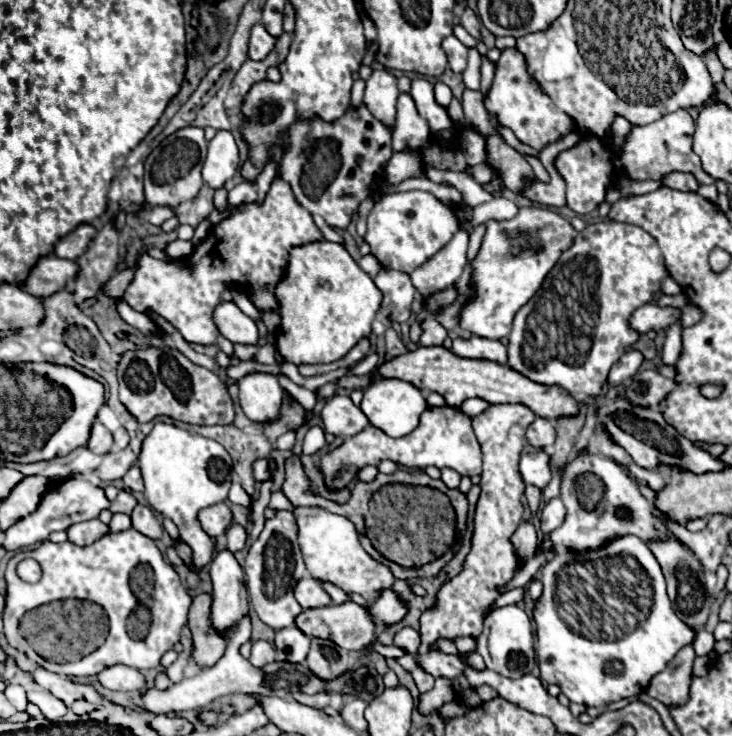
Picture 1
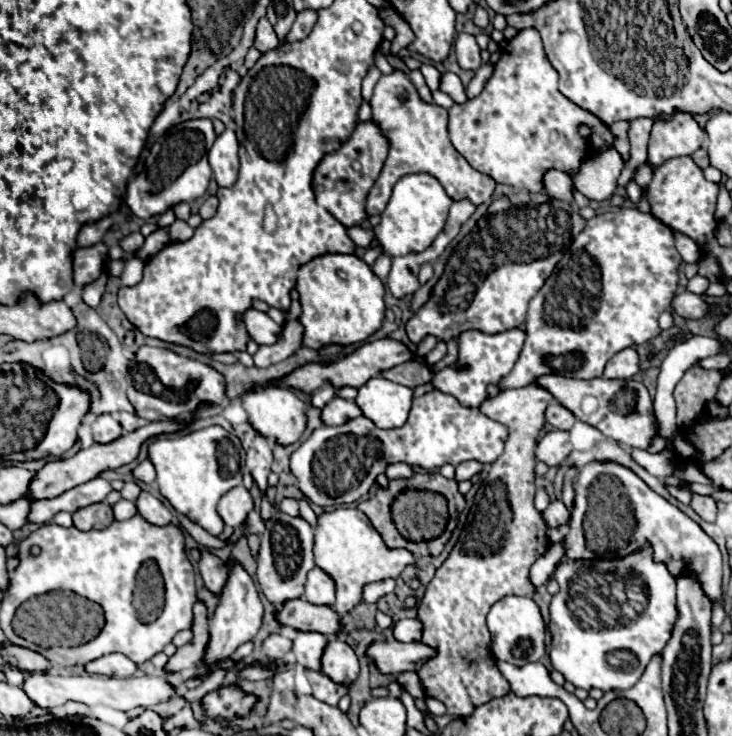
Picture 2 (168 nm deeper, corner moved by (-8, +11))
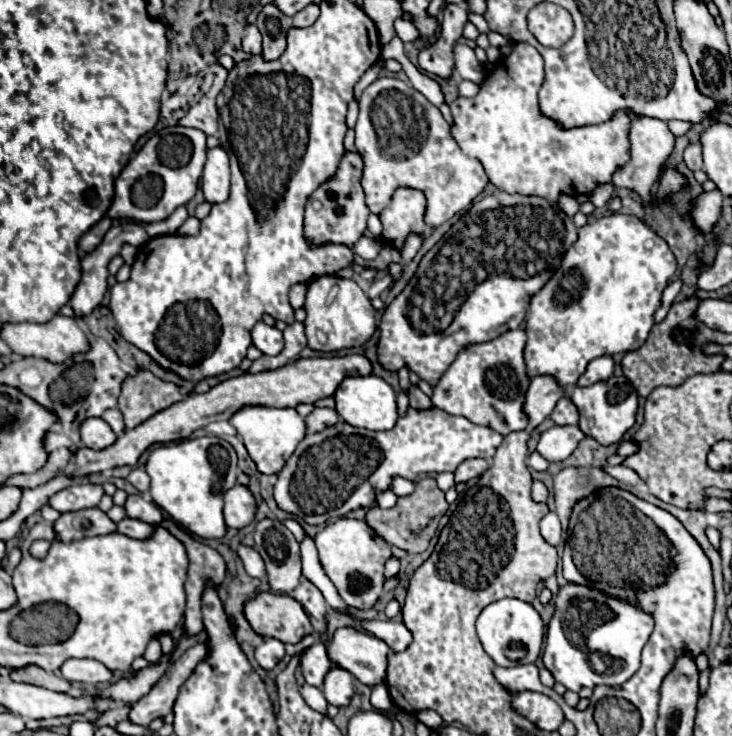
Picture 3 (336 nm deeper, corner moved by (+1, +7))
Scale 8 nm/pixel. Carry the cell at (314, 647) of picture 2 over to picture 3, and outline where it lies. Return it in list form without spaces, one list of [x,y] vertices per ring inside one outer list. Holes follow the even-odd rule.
[[[314,643],[300,655],[300,669],[302,669],[302,675],[308,685],[322,687],[324,675],[328,673],[330,665],[332,665],[332,661],[328,659],[324,643]]]

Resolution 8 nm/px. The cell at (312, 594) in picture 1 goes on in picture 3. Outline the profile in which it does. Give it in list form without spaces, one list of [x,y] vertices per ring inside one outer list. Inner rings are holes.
[[[302,579],[300,585],[294,589],[292,597],[304,605],[304,609],[308,611],[308,615],[312,619],[318,619],[318,621],[324,619],[324,615],[326,615],[326,601],[324,601],[320,589],[314,583],[310,583],[308,579]]]

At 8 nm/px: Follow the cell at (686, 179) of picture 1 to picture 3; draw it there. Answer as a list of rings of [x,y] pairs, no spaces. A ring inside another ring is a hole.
[[[688,145],[684,151],[684,163],[690,171],[702,169],[702,147],[700,145]]]

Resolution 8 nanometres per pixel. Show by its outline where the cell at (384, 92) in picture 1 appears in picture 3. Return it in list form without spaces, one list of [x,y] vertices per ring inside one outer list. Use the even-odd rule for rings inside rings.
[[[378,77],[366,87],[360,97],[360,115],[354,131],[356,149],[364,159],[362,189],[370,213],[378,215],[390,203],[396,187],[416,187],[428,199],[426,225],[438,227],[458,211],[468,209],[488,185],[482,165],[476,159],[464,159],[440,109],[410,83]]]

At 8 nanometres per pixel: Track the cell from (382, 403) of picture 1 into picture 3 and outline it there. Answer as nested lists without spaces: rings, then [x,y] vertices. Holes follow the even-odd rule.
[[[376,375],[366,377],[346,377],[338,391],[334,393],[336,411],[338,415],[352,427],[364,427],[370,431],[388,431],[398,421],[398,407],[396,407],[396,393],[394,389]]]

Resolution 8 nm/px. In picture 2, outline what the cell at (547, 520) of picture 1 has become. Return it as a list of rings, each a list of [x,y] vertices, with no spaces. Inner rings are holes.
[[[551,501],[549,503],[549,507],[543,511],[543,517],[545,517],[545,521],[547,521],[547,525],[551,527],[551,529],[557,529],[557,527],[561,527],[561,525],[565,525],[567,523],[567,519],[569,519],[569,511],[567,511],[567,507],[563,505],[563,501]]]

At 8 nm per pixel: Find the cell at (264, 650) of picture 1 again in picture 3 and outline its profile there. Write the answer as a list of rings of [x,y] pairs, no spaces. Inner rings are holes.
[[[266,637],[262,641],[262,645],[256,647],[256,661],[262,669],[272,671],[276,667],[276,663],[284,657],[284,643],[272,637]]]

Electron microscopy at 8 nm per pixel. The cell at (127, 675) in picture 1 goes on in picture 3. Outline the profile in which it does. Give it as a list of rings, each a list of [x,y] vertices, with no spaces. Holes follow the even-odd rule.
[[[68,659],[62,665],[62,677],[70,683],[110,683],[112,671],[94,659]]]

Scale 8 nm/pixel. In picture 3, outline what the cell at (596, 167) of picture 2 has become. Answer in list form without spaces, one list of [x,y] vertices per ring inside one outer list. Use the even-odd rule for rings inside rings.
[[[602,183],[594,191],[588,193],[588,201],[594,203],[594,207],[606,207],[606,203],[612,197],[612,191],[614,191],[614,187],[610,183]]]

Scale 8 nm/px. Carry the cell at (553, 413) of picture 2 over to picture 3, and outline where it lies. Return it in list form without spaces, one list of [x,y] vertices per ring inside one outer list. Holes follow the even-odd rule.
[[[562,397],[556,407],[554,413],[550,415],[550,419],[556,425],[576,425],[578,423],[578,409],[574,407],[574,403],[568,397]]]

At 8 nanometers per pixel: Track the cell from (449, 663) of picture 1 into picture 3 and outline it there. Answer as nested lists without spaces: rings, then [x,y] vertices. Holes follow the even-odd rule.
[[[350,627],[338,629],[328,645],[328,657],[332,663],[350,671],[370,687],[386,681],[388,653],[390,649],[382,639]]]

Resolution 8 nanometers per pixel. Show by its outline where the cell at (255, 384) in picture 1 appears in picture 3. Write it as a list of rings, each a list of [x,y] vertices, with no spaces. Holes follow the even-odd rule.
[[[248,405],[242,407],[238,413],[230,417],[230,423],[236,427],[238,435],[242,437],[252,461],[256,463],[260,473],[272,475],[278,473],[286,459],[294,453],[298,443],[306,435],[304,419],[298,415],[296,409],[276,409],[276,407],[264,407],[264,405]]]

